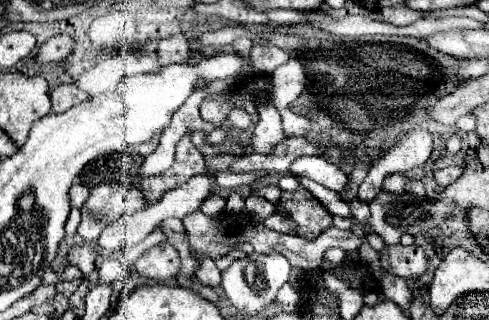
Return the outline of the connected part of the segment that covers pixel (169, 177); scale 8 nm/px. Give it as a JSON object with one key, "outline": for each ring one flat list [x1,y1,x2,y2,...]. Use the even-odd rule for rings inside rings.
{"outline":[[186,134,178,146,176,146,176,156,174,164,160,176,152,180,152,192,148,192,148,180,142,182,142,194,144,194,144,204,150,206,154,200,158,200,168,188,178,188,180,184,186,184,192,176,204,174,206,164,204,156,196,150,196,146,190,142,190,134]]}

